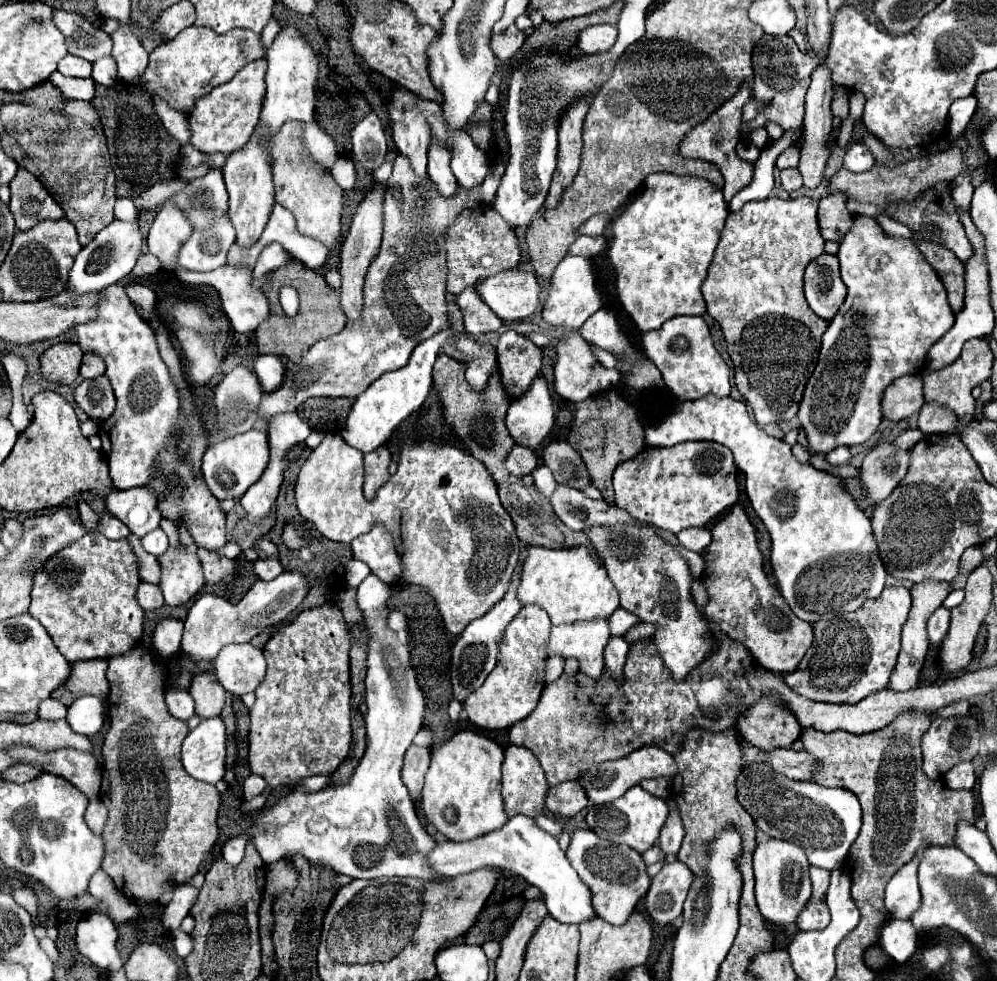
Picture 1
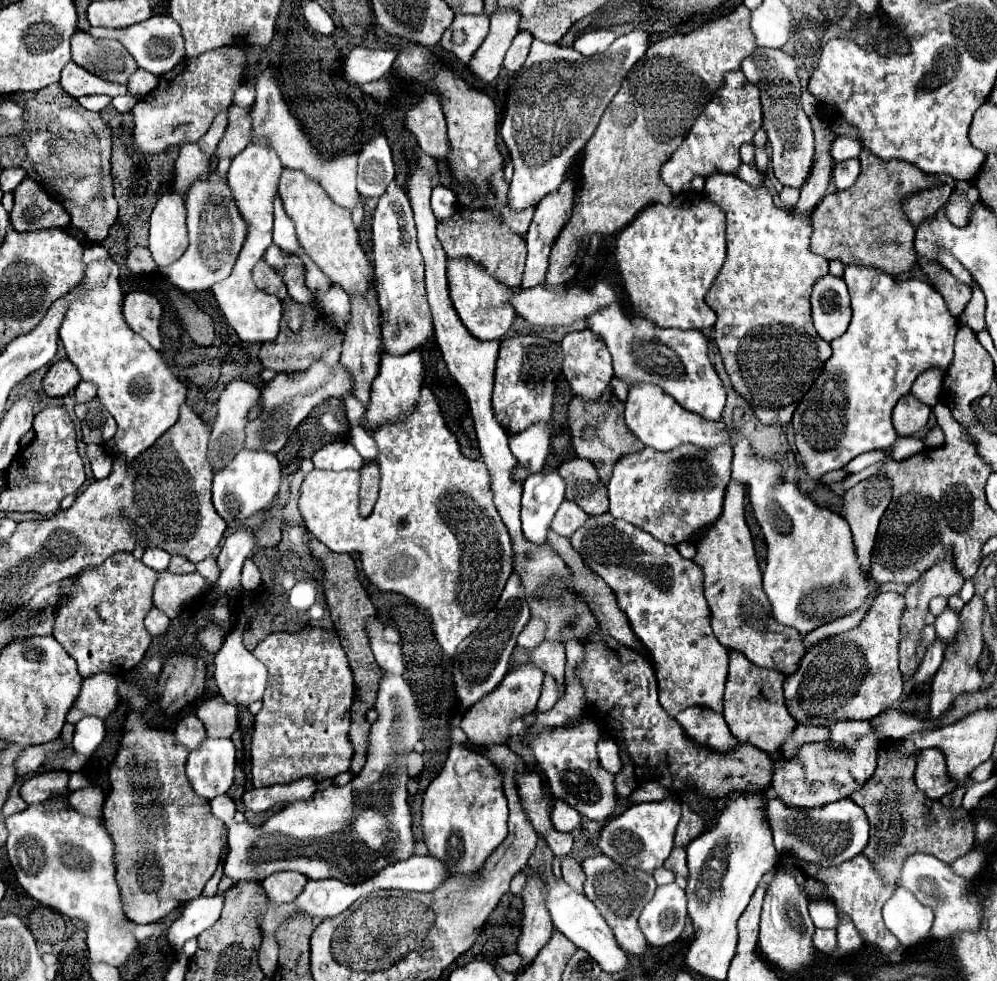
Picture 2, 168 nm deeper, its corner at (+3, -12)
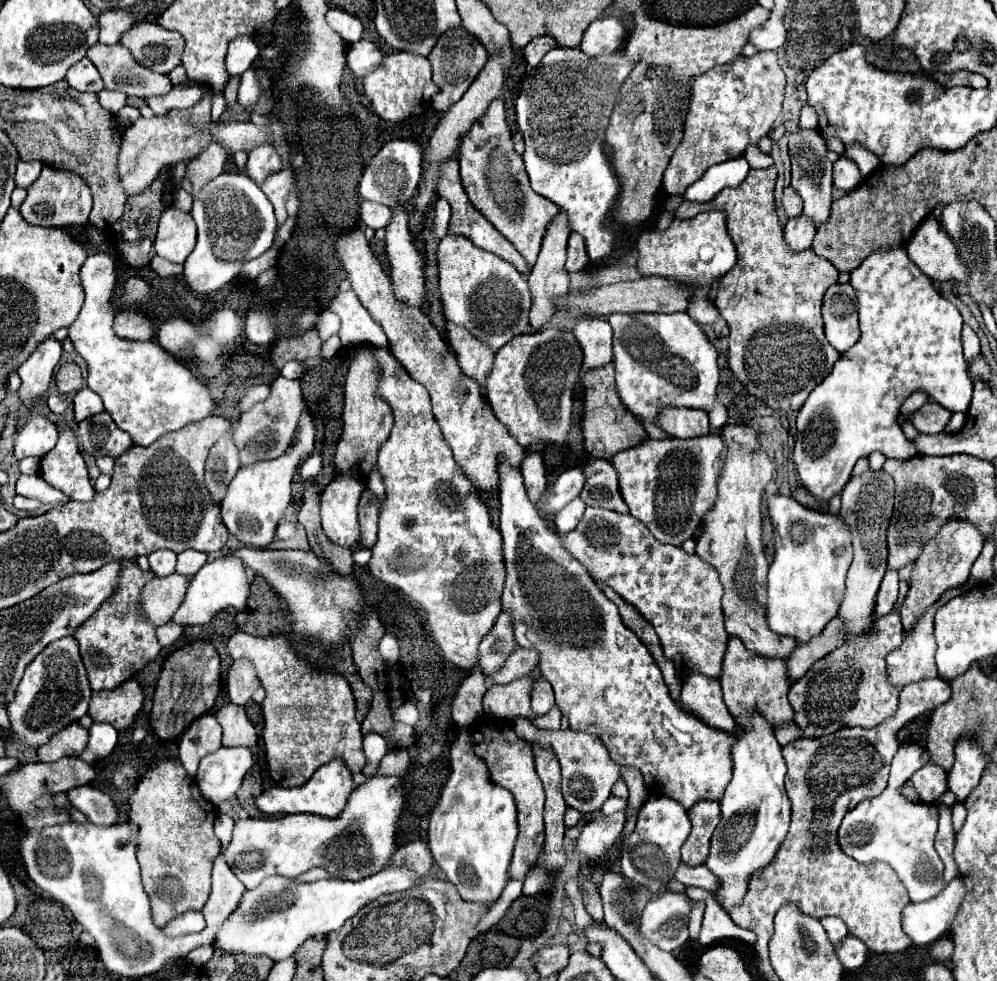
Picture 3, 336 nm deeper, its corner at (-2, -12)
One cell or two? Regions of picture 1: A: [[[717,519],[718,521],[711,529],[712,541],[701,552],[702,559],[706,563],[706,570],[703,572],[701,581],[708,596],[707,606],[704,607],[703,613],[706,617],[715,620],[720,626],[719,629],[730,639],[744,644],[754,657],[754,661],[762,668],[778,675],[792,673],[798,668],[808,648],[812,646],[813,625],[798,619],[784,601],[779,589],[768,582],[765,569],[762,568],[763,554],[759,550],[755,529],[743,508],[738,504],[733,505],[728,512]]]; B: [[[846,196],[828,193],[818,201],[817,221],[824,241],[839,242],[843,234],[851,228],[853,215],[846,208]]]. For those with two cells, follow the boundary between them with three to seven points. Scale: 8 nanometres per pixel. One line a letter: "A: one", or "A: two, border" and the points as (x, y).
A: one
B: one

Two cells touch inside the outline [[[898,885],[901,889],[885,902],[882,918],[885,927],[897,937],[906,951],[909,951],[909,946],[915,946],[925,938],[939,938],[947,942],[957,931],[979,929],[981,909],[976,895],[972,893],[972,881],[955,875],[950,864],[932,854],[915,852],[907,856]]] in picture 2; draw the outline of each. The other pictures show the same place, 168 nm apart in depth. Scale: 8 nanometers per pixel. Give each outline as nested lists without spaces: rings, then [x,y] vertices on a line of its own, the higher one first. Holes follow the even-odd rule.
[[[922,852],[912,853],[903,862],[898,879],[901,890],[910,891],[923,905],[933,908],[934,923],[930,931],[930,938],[939,938],[947,942],[957,931],[979,929],[981,921],[980,903],[972,893],[972,881],[967,881],[952,872],[950,864],[935,858],[932,854]]]
[[[896,890],[891,898],[885,902],[882,909],[882,918],[885,927],[892,932],[892,935],[897,937],[902,948],[909,951],[909,946],[915,946],[921,940],[929,940],[930,931],[934,923],[934,909],[923,905],[915,896],[912,896],[910,891]]]

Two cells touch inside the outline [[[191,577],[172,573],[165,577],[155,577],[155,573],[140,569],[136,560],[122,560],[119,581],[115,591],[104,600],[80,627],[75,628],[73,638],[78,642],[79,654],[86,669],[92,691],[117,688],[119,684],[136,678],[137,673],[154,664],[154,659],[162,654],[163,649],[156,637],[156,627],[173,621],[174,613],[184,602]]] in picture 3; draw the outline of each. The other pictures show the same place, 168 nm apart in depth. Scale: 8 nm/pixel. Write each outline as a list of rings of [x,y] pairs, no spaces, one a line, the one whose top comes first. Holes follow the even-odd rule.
[[[122,560],[122,567],[119,573],[119,581],[115,586],[115,591],[104,600],[103,604],[97,608],[80,627],[75,628],[73,638],[78,642],[79,654],[86,669],[88,680],[92,691],[102,689],[117,688],[119,684],[136,678],[137,673],[148,668],[149,664],[154,664],[154,659],[162,654],[163,649],[156,637],[156,627],[149,623],[148,619],[141,611],[141,589],[144,589],[148,581],[153,580],[155,573],[140,569],[136,560]]]
[[[172,573],[153,577],[141,589],[141,611],[153,627],[173,621],[174,613],[184,602],[191,577]]]

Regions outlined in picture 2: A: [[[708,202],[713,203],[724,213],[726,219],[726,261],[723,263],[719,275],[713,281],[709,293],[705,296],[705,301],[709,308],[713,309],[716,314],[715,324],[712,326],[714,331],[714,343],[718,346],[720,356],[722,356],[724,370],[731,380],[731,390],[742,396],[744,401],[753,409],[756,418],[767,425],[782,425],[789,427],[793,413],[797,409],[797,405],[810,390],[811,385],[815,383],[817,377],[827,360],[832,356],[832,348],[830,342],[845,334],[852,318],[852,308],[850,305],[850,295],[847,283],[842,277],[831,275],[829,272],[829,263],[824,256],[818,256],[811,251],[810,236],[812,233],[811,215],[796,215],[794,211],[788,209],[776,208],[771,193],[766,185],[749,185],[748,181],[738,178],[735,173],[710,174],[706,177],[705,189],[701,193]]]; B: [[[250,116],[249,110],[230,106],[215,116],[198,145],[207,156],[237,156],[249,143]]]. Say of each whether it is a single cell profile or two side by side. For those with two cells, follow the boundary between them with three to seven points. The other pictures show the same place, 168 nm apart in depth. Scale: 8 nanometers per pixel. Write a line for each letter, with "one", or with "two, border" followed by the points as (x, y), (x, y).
A: two, border (830, 273), (823, 275), (812, 286), (809, 297), (814, 329), (820, 337), (829, 342)
B: two, border (228, 109), (227, 124), (216, 146), (215, 154)

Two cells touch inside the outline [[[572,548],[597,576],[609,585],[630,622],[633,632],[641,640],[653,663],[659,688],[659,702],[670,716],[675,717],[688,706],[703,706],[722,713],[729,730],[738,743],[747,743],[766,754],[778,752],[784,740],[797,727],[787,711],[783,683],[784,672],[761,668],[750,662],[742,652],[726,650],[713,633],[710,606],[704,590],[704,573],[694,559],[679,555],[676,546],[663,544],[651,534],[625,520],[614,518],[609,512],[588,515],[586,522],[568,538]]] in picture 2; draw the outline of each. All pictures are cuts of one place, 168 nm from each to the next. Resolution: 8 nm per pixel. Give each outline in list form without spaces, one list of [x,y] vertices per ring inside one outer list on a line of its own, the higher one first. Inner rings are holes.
[[[609,512],[588,515],[586,522],[568,538],[572,548],[597,576],[609,585],[630,622],[633,632],[641,640],[653,663],[659,688],[659,702],[670,716],[675,717],[688,706],[703,706],[723,713],[724,688],[728,676],[728,650],[713,633],[710,606],[704,590],[704,573],[694,559],[679,555],[676,546],[663,544],[651,534],[625,520],[614,518]]]
[[[728,651],[728,676],[724,688],[722,714],[738,743],[751,744],[771,755],[781,749],[783,741],[787,740],[792,729],[798,726],[785,705],[785,679],[784,672],[761,668],[750,662],[742,652]]]

